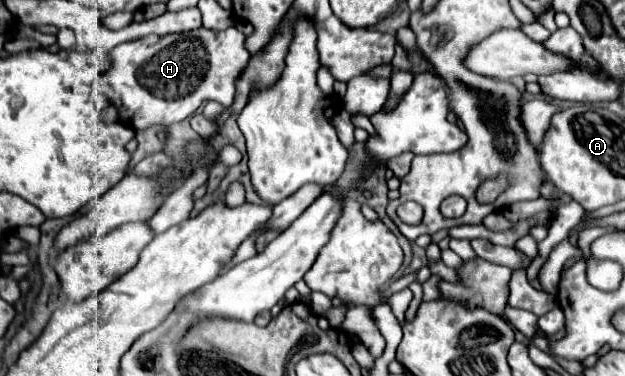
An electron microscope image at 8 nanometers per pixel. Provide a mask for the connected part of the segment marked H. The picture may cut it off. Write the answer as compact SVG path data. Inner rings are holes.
M199 28L183 34L145 36L117 44L109 52L109 68L99 76L101 92L119 110L119 120L123 124L141 130L149 126L169 126L181 122L193 116L205 100L217 100L225 108L229 108L235 96L235 78L241 74L241 68L245 68L249 62L245 38L247 36L237 28L227 28L221 32Z

